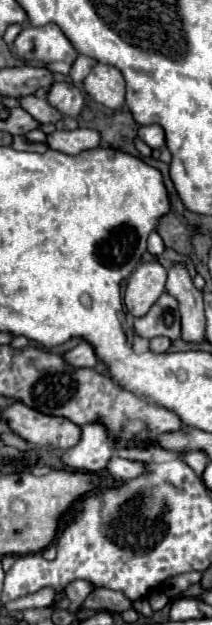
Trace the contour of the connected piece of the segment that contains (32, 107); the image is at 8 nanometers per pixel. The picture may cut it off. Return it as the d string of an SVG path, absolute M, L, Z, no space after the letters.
M34 95L22 97L22 99L20 99L20 105L22 105L38 123L58 123L60 119L64 119L64 115L62 115L58 109L50 107L50 105L46 103L46 99L38 99L38 97L34 97Z

